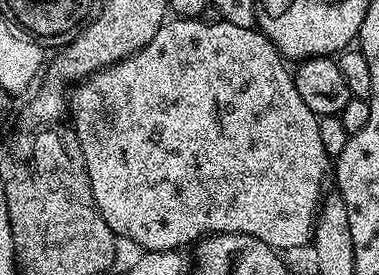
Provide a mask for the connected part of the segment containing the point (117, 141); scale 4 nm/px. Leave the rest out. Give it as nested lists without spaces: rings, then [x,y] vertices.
[[[172,17],[169,18],[158,29],[158,33],[154,33],[154,37],[142,49],[138,49],[129,59],[118,61],[114,65],[104,67],[101,71],[97,71],[95,75],[89,75],[87,79],[75,84],[70,91],[70,119],[72,115],[71,126],[76,132],[80,148],[82,149],[82,157],[84,164],[88,170],[90,177],[90,189],[94,193],[94,201],[98,213],[102,213],[102,221],[106,221],[106,225],[110,225],[110,229],[117,237],[129,239],[132,243],[137,243],[140,249],[144,251],[175,251],[177,249],[187,248],[189,245],[195,244],[197,241],[209,235],[225,235],[226,233],[242,233],[250,237],[258,237],[258,241],[266,241],[266,245],[276,248],[281,253],[292,251],[295,247],[307,248],[312,241],[312,231],[316,227],[316,213],[320,209],[321,202],[326,194],[324,188],[324,178],[328,175],[328,163],[330,156],[326,153],[326,149],[322,149],[322,136],[318,134],[318,125],[320,119],[317,115],[306,106],[306,101],[302,101],[302,97],[298,94],[298,85],[294,78],[293,72],[290,70],[289,64],[286,62],[280,50],[275,47],[271,41],[265,37],[256,27],[243,27],[242,25],[230,25],[223,21],[215,21],[216,23],[207,23],[204,17]]]

